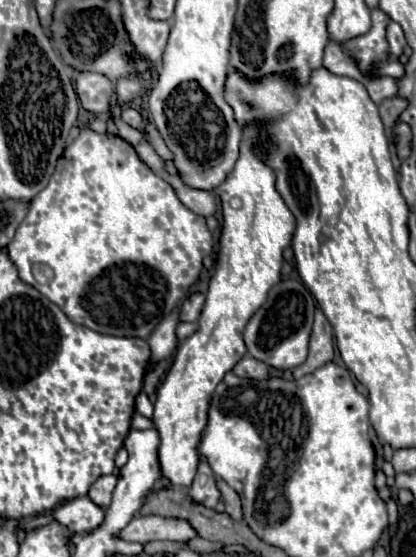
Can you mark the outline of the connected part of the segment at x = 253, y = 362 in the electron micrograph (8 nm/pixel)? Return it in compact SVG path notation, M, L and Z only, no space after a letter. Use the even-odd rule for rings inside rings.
M250 355L242 357L238 365L232 369L238 377L248 377L248 379L268 379L268 367L260 363L258 359L252 359Z

